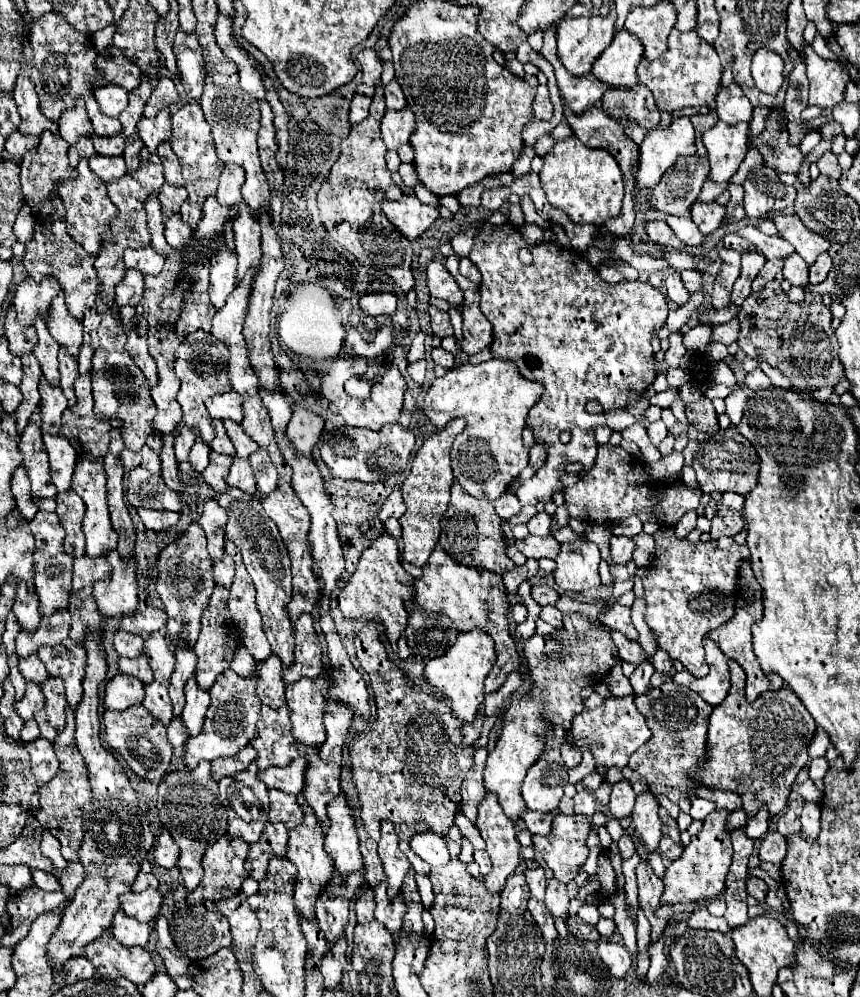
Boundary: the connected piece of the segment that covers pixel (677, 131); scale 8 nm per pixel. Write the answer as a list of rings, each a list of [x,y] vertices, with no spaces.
[[[688,117],[672,121],[672,125],[666,131],[652,129],[640,145],[636,191],[656,187],[664,171],[676,163],[678,155],[694,155],[694,141],[696,131]]]

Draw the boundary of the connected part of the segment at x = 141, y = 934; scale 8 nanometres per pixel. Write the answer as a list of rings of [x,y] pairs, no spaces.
[[[118,909],[114,913],[114,921],[112,921],[112,935],[122,945],[146,947],[148,937],[150,937],[150,925],[148,923],[140,923],[140,921],[128,917],[122,909]]]

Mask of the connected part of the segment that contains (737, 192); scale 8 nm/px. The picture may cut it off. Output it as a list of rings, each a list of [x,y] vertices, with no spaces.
[[[730,185],[728,191],[730,191],[732,197],[730,197],[730,203],[726,205],[726,223],[738,223],[740,219],[746,217],[744,207],[742,207],[744,189],[740,185]]]

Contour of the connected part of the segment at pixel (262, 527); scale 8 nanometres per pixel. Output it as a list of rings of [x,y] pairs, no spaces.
[[[228,489],[228,493],[220,495],[220,507],[228,513],[226,537],[232,539],[242,551],[244,565],[256,587],[256,605],[262,613],[262,627],[272,645],[272,653],[278,655],[284,667],[292,665],[292,623],[288,617],[286,605],[292,599],[292,575],[290,575],[290,557],[280,539],[280,533],[270,517],[266,517],[260,501],[256,497],[248,497],[248,493],[240,493],[240,489]]]

